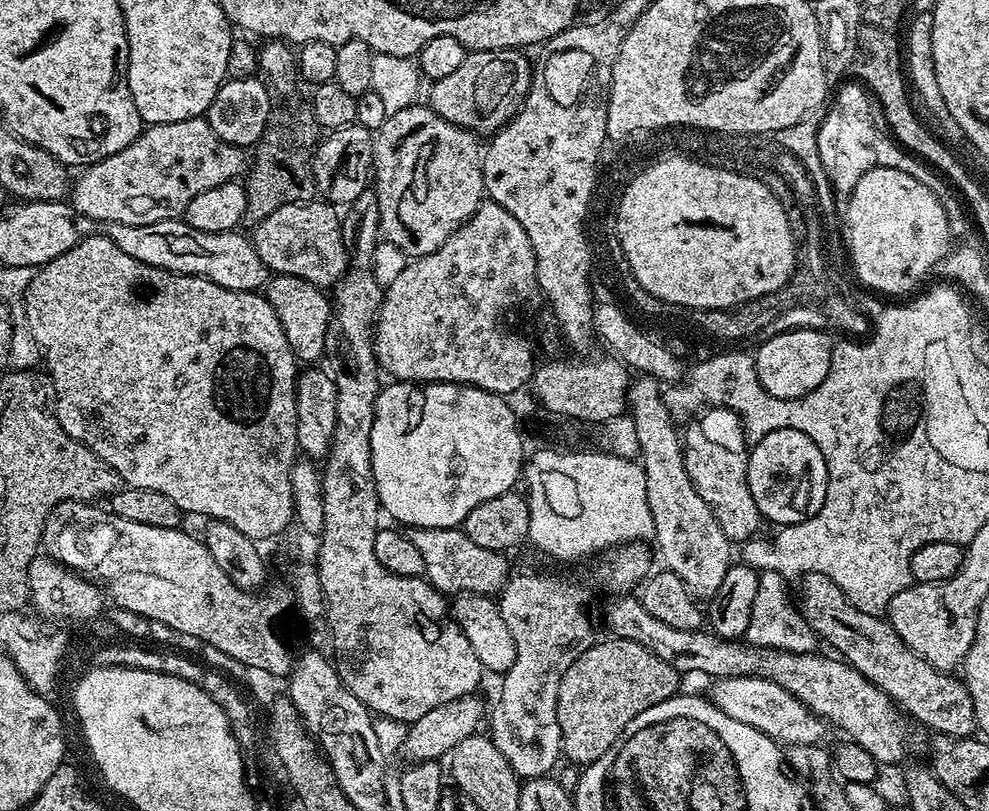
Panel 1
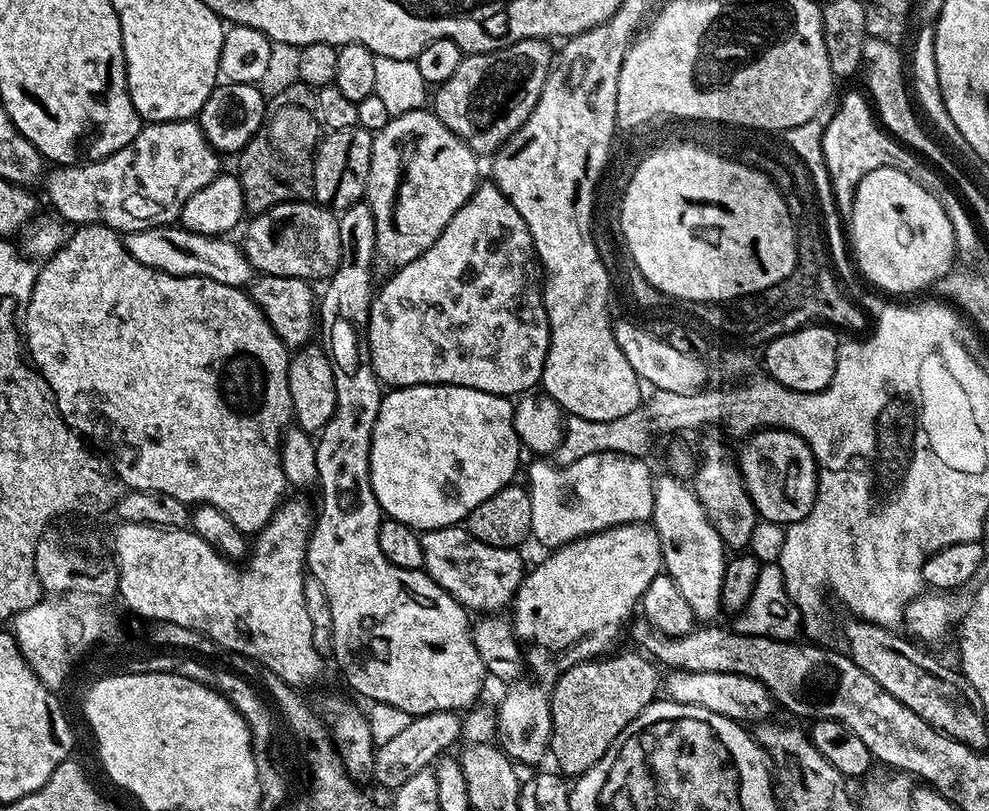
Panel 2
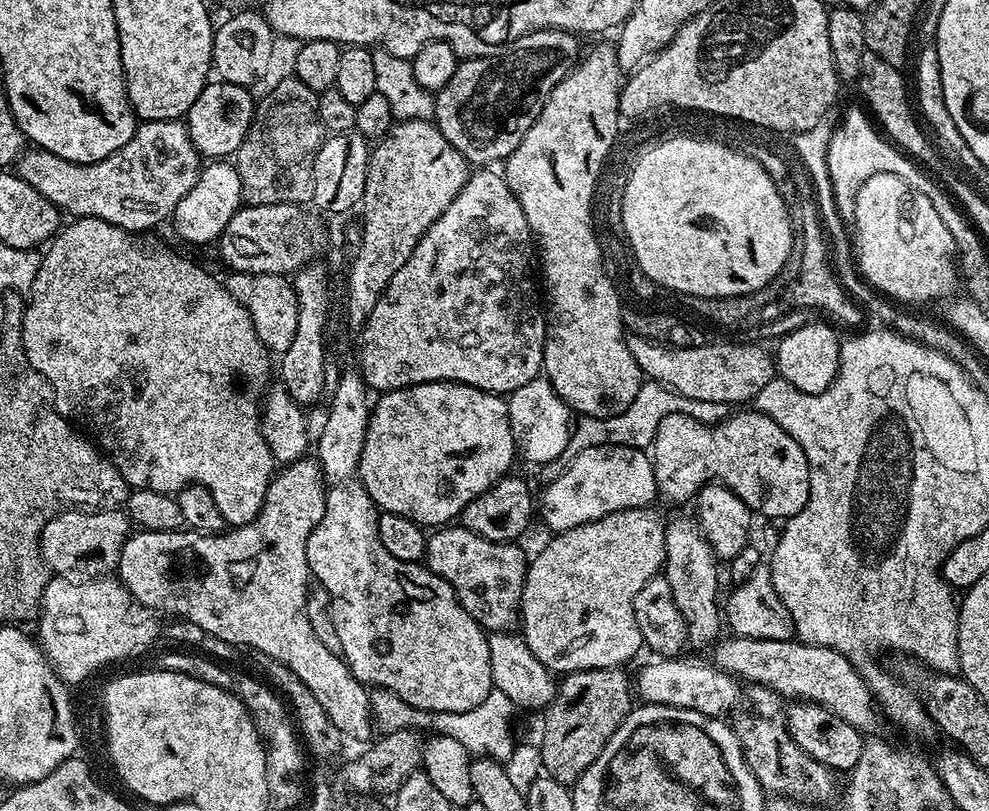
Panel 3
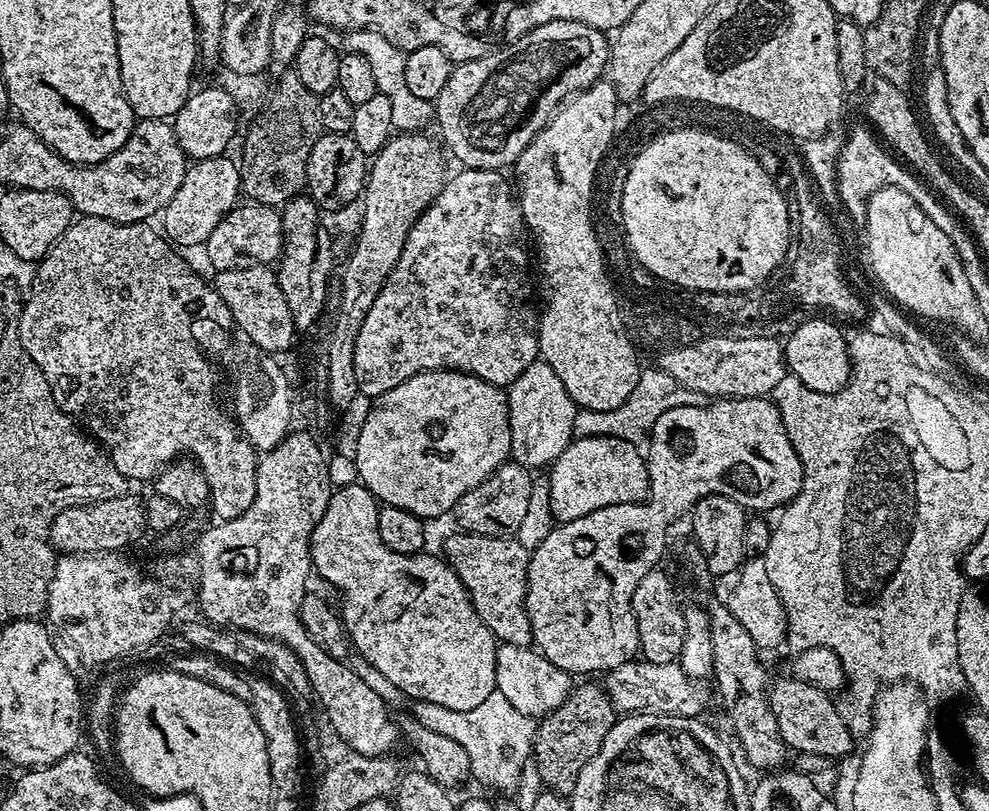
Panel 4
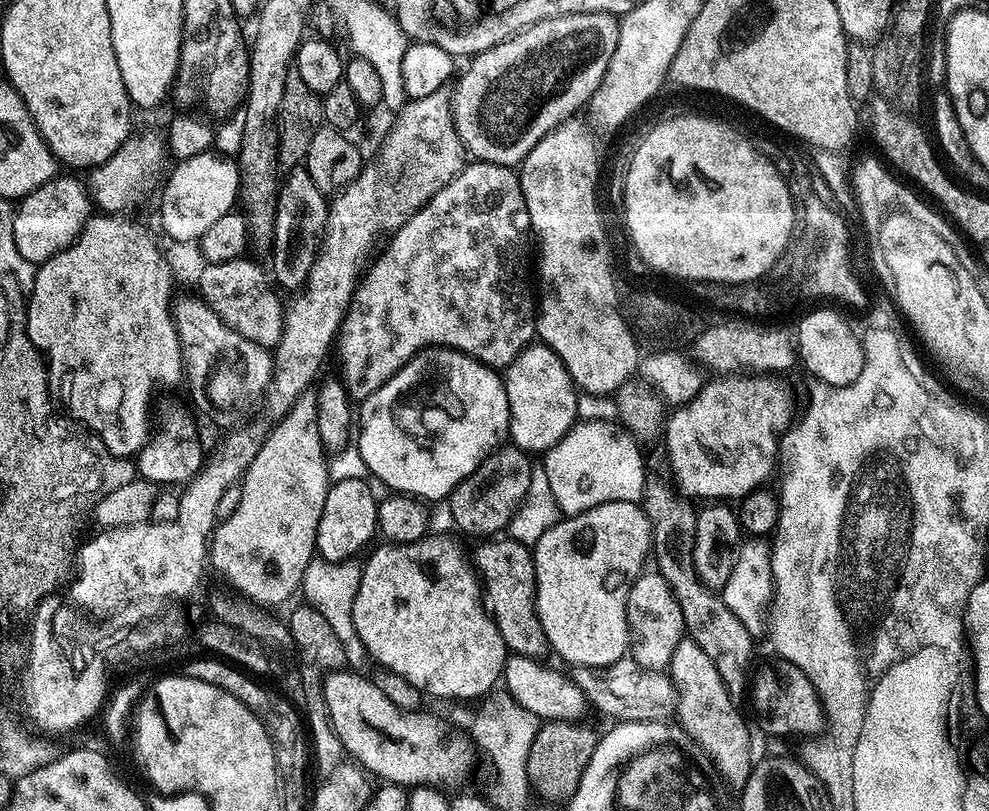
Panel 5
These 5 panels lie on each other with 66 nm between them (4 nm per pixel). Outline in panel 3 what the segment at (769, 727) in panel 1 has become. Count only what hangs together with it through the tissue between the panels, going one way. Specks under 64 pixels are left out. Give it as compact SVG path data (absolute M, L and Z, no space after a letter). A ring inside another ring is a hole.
M653 659L653 664L646 665L637 676L634 676L635 695L646 704L665 704L671 708L698 710L698 714L717 718L731 713L742 695L742 688L736 685L737 677L722 668L717 668L711 662L703 664L700 660L684 659Z

